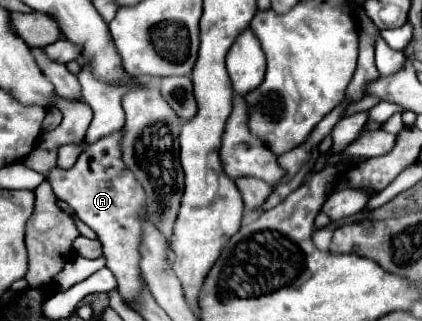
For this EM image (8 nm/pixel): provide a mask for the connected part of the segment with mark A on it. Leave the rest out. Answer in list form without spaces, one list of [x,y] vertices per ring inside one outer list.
[[[121,132],[101,138],[91,144],[91,150],[85,150],[85,160],[77,160],[71,168],[71,176],[63,176],[61,168],[51,168],[45,178],[49,180],[53,194],[59,200],[65,200],[77,216],[97,234],[103,256],[107,260],[107,268],[117,278],[119,292],[127,304],[141,290],[141,270],[139,270],[139,240],[141,240],[141,220],[145,216],[145,192],[135,176],[127,170],[121,160]]]

